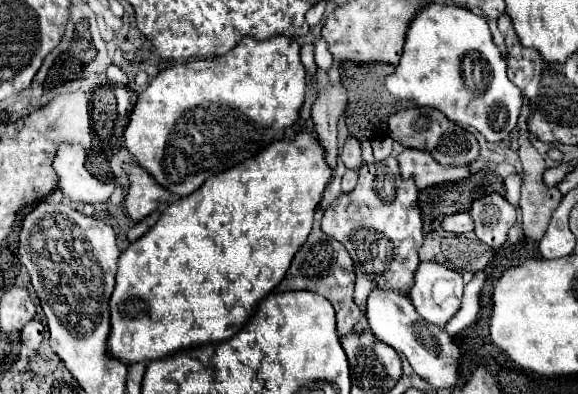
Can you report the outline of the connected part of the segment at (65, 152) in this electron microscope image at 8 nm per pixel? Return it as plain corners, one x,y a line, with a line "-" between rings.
61,143
53,159
53,169
59,177
59,191
73,201
81,203
105,203
115,183
97,181
83,165
85,147
79,143

